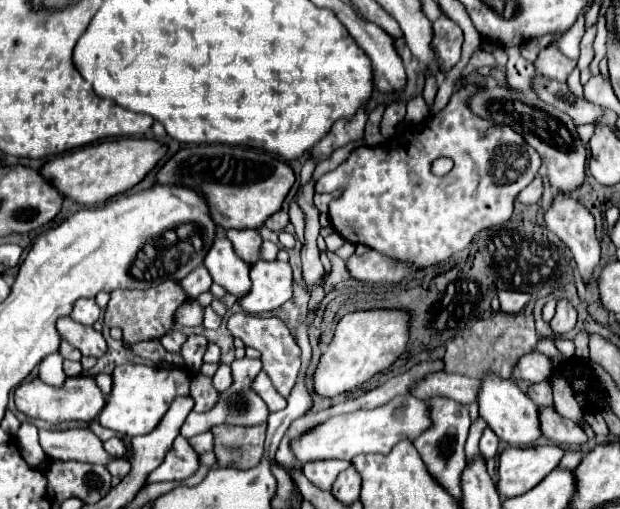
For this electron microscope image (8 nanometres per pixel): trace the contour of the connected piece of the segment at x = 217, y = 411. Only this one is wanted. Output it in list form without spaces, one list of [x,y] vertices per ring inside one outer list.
[[[242,358],[242,360],[234,360],[232,362],[232,388],[220,392],[218,396],[218,402],[214,404],[212,410],[206,410],[206,412],[190,412],[186,422],[182,424],[182,430],[180,434],[184,438],[192,438],[200,432],[206,432],[206,430],[212,430],[214,426],[220,426],[220,424],[232,424],[232,426],[258,426],[258,424],[264,424],[270,410],[268,406],[264,404],[264,400],[254,392],[252,388],[252,382],[254,378],[260,374],[262,370],[262,362],[260,360],[250,360],[250,358]]]

